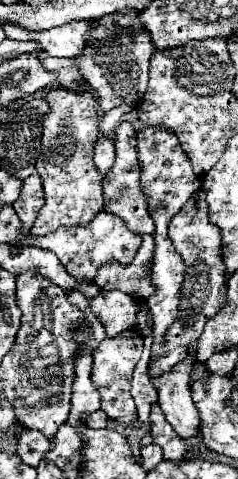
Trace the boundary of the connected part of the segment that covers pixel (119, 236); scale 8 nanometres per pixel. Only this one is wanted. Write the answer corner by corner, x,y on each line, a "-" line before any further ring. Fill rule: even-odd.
99,212
87,226
69,226
65,230
55,230
53,234
37,236
37,238
25,236
23,244
27,244
27,242
37,246
37,248
55,252
73,278
93,280
97,276
97,270
103,264
119,262
123,266
129,266
129,262
133,262
143,238
141,238
141,234
129,232
121,218
107,214
107,212

